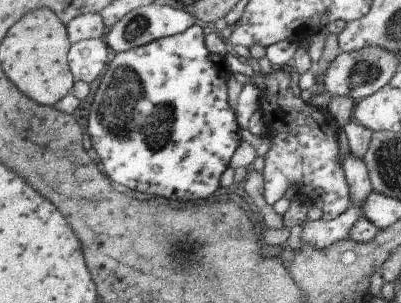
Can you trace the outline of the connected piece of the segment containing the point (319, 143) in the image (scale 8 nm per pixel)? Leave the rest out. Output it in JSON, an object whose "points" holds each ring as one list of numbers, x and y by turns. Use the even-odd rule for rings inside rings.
{"points":[[226,53,225,60,232,73,242,73,262,90,261,108,264,112,266,128,270,130,271,148,261,157,264,165,261,170,263,180,263,198,267,204,275,204,285,196,287,188,293,187,298,191,301,200,306,205,313,200,321,202,321,219,325,222,336,219,349,208,349,192,347,191,347,178,344,176,342,168,339,166,339,158,335,152,339,146,337,144,337,127,339,124,325,107,314,107,303,102,299,94,295,96,291,93,291,72,289,67,273,68,273,72,263,76,260,72,253,72,251,66,240,63,237,57]]}

